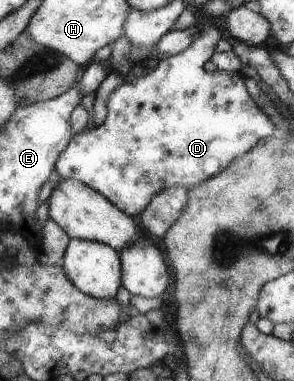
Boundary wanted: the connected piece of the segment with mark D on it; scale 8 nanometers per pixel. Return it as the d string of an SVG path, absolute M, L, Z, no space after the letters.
M198 17L196 22L197 34L192 38L190 45L187 45L177 54L158 61L155 69L146 76L134 77L130 75L130 73L126 74L125 80L120 82L107 97L105 103L107 115L104 121L99 126L94 126L90 131L76 134L67 147L63 149L56 160L56 175L60 178L68 178L82 182L84 185L103 194L113 206L116 206L116 209L127 214L129 218L136 220L139 213L147 207L149 201L158 195L162 188L168 186L186 186L189 189L190 186L201 184L209 177L218 175L218 173L230 164L232 159L246 153L254 144L260 141L260 139L263 140L265 137L277 134L274 124L272 124L268 116L255 105L250 95L248 95L248 91L246 91L246 87L244 86L245 77L240 72L228 73L218 69L206 72L202 68L204 63L213 54L218 40L224 36L220 29L220 23L221 21L206 21L202 19L202 17Z

